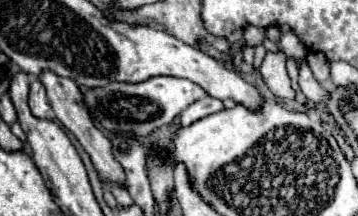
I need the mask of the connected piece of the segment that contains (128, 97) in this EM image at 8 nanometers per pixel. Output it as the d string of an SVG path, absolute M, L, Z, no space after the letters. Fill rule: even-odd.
M152 77L150 81L142 81L142 83L110 83L106 87L90 89L84 95L84 103L94 123L104 127L112 135L130 133L130 135L140 137L140 135L152 133L156 127L168 125L190 103L206 95L208 93L200 85L194 85L192 81L186 81L186 79Z

